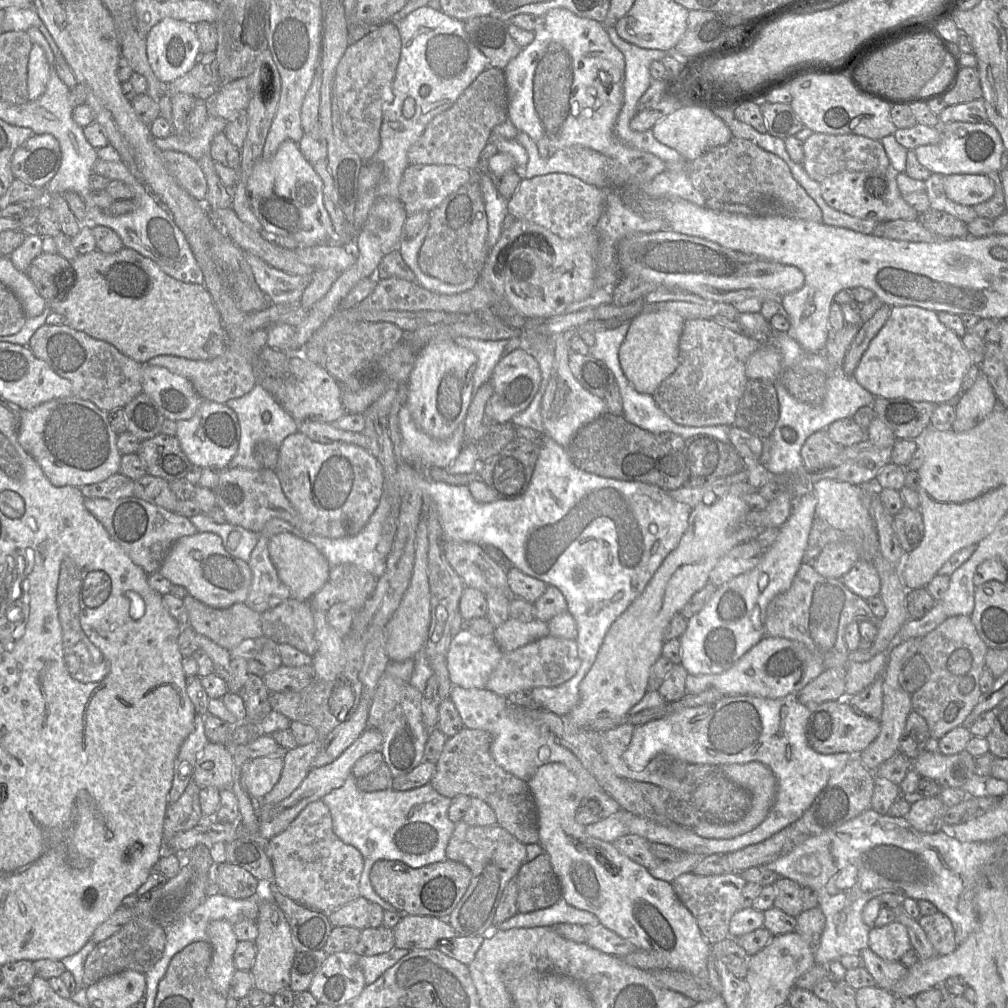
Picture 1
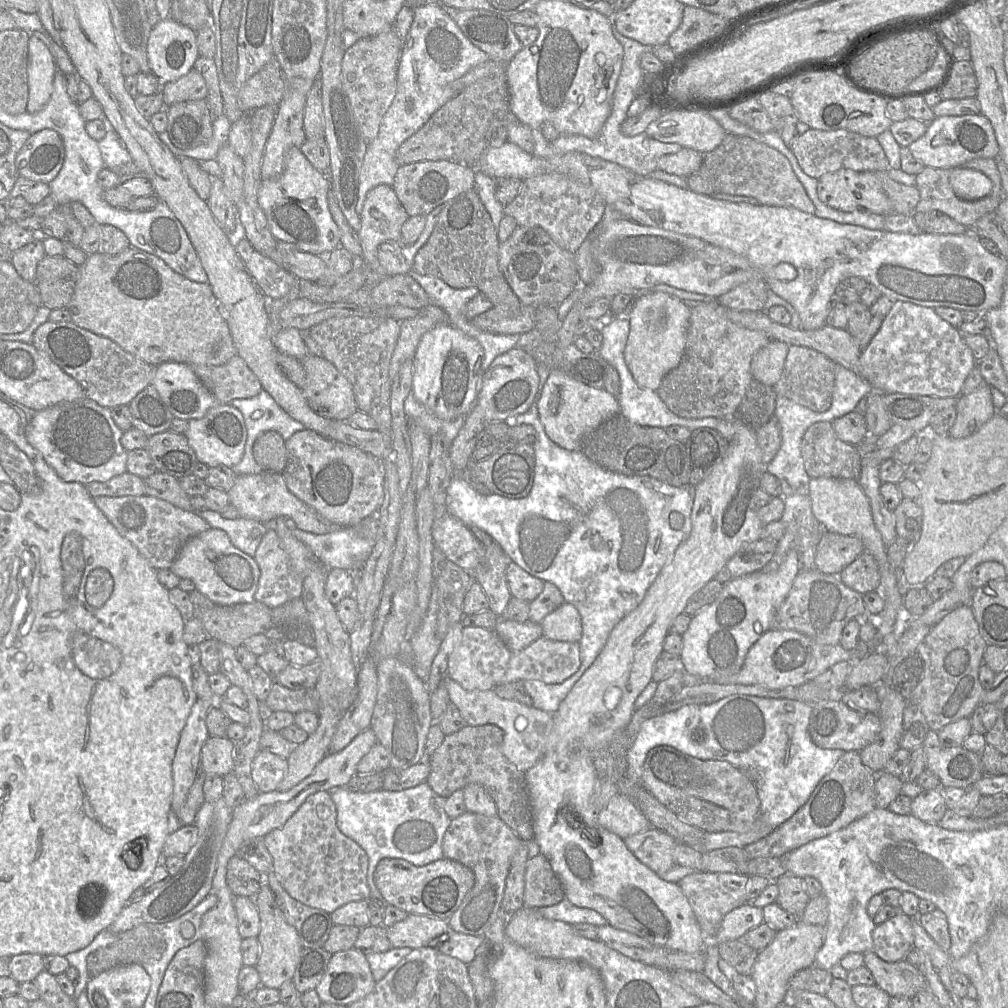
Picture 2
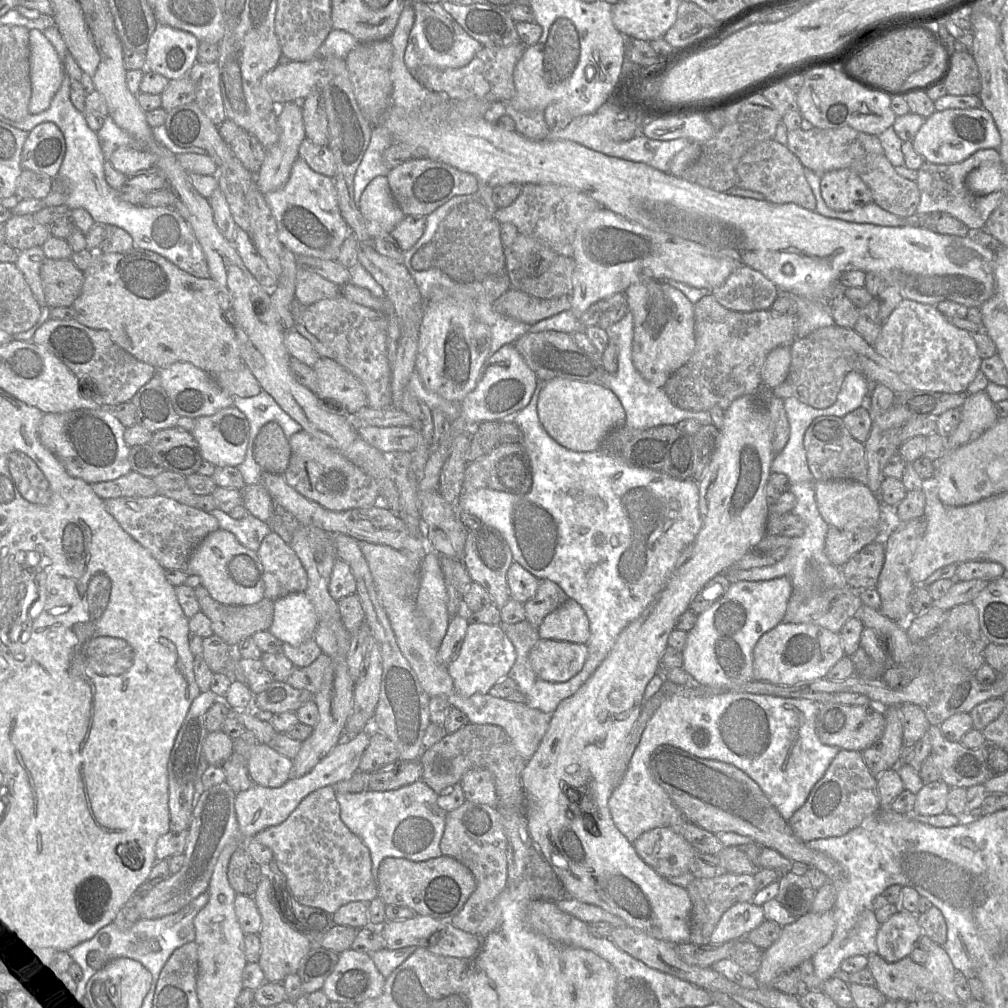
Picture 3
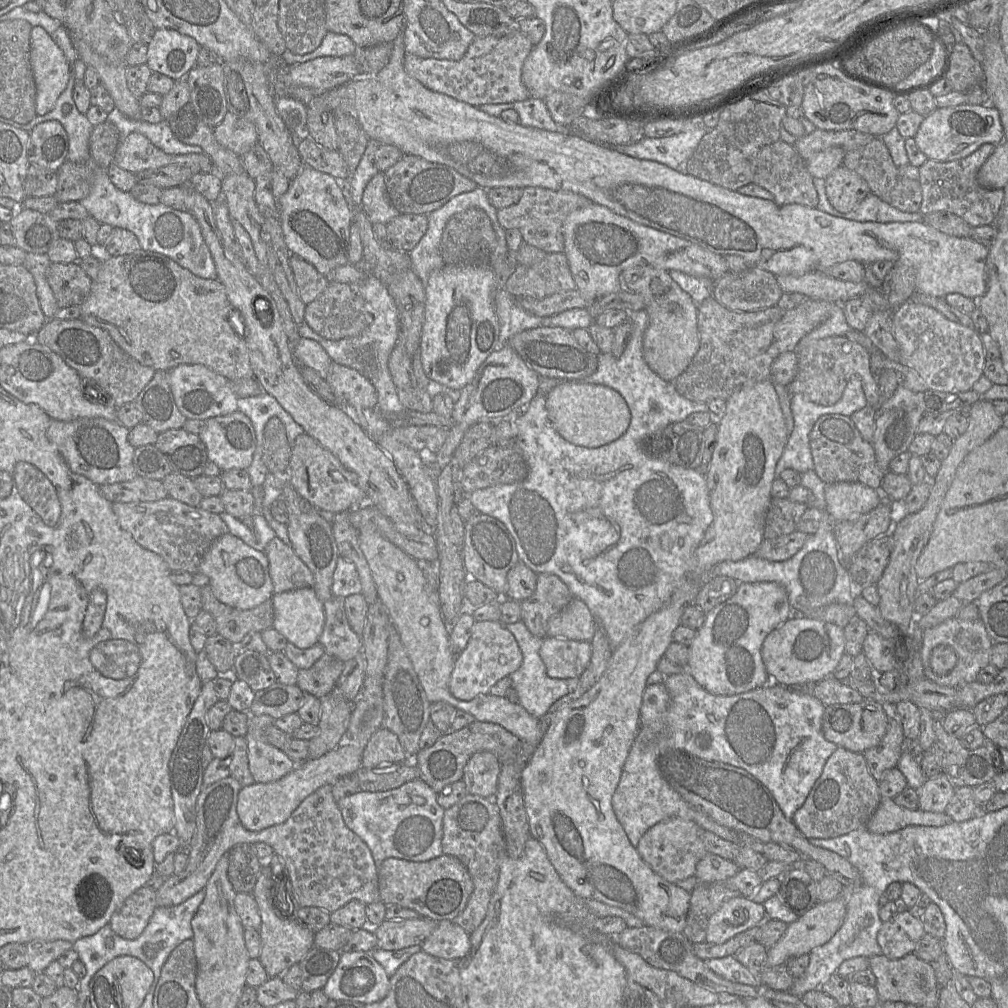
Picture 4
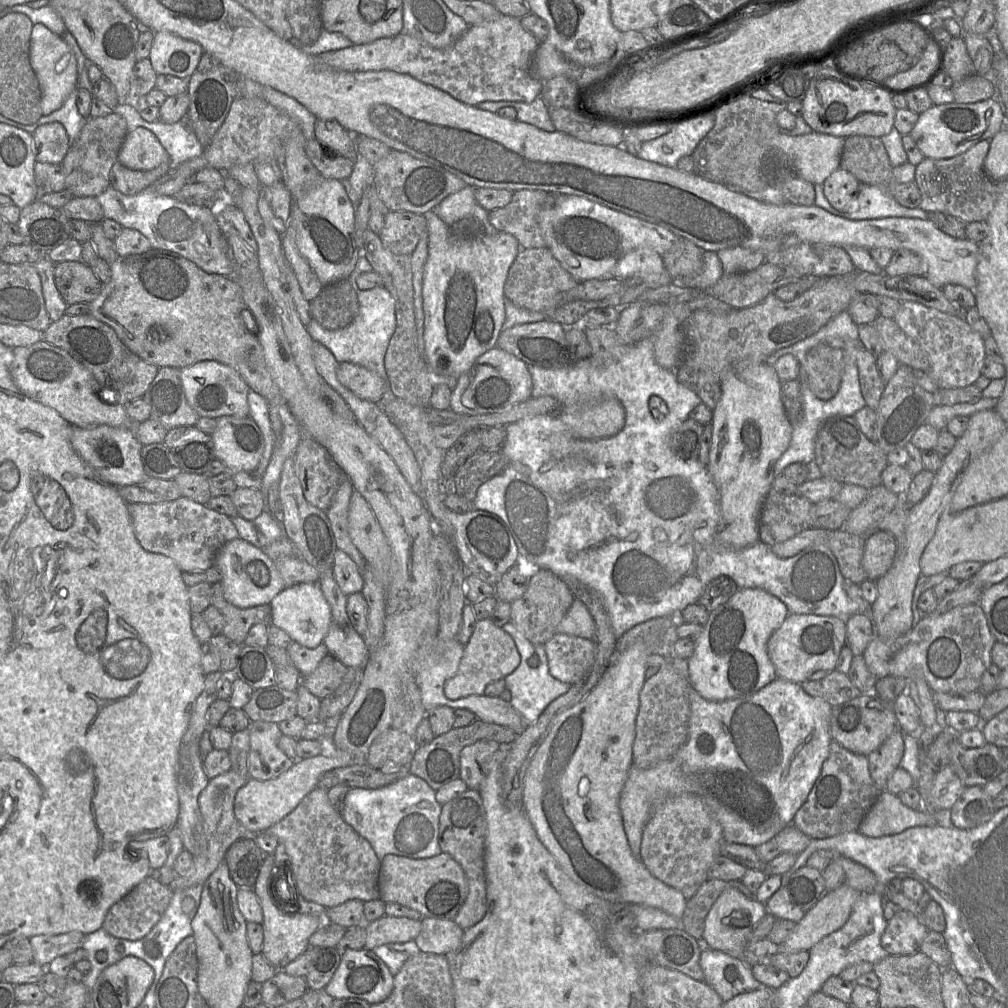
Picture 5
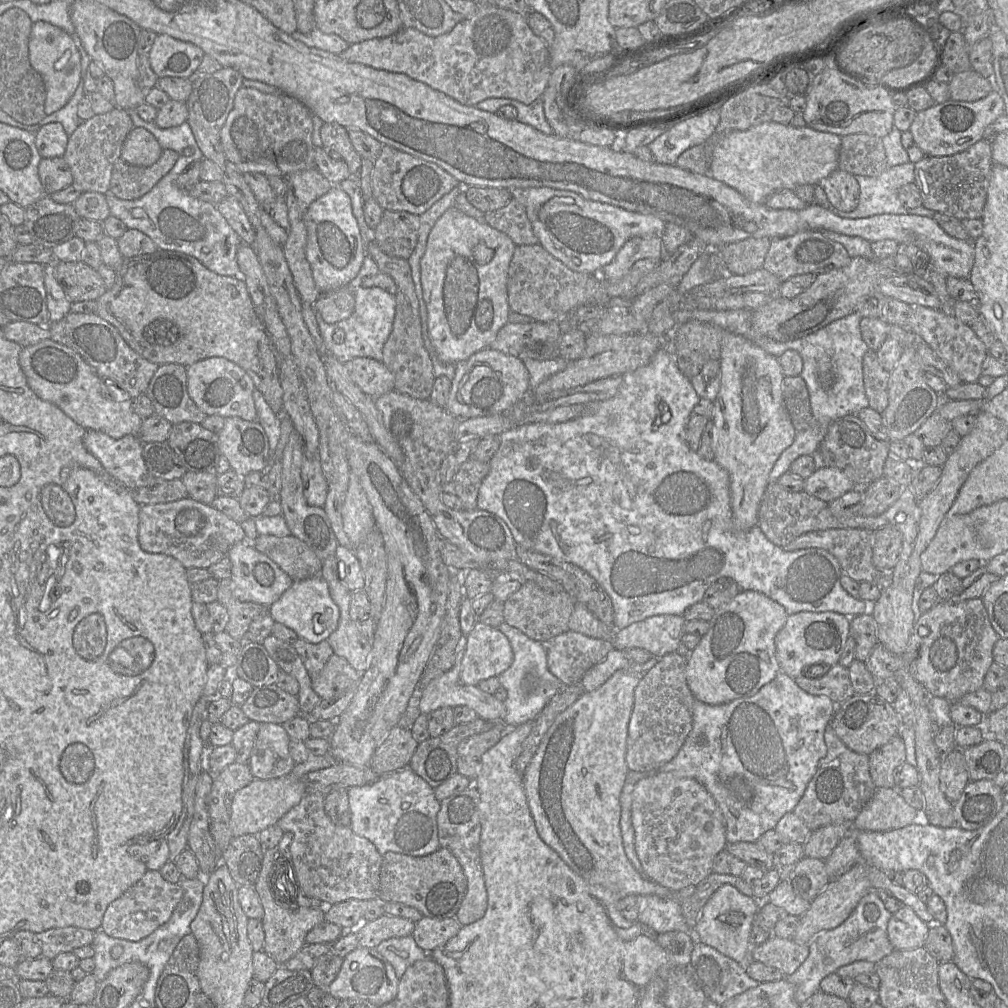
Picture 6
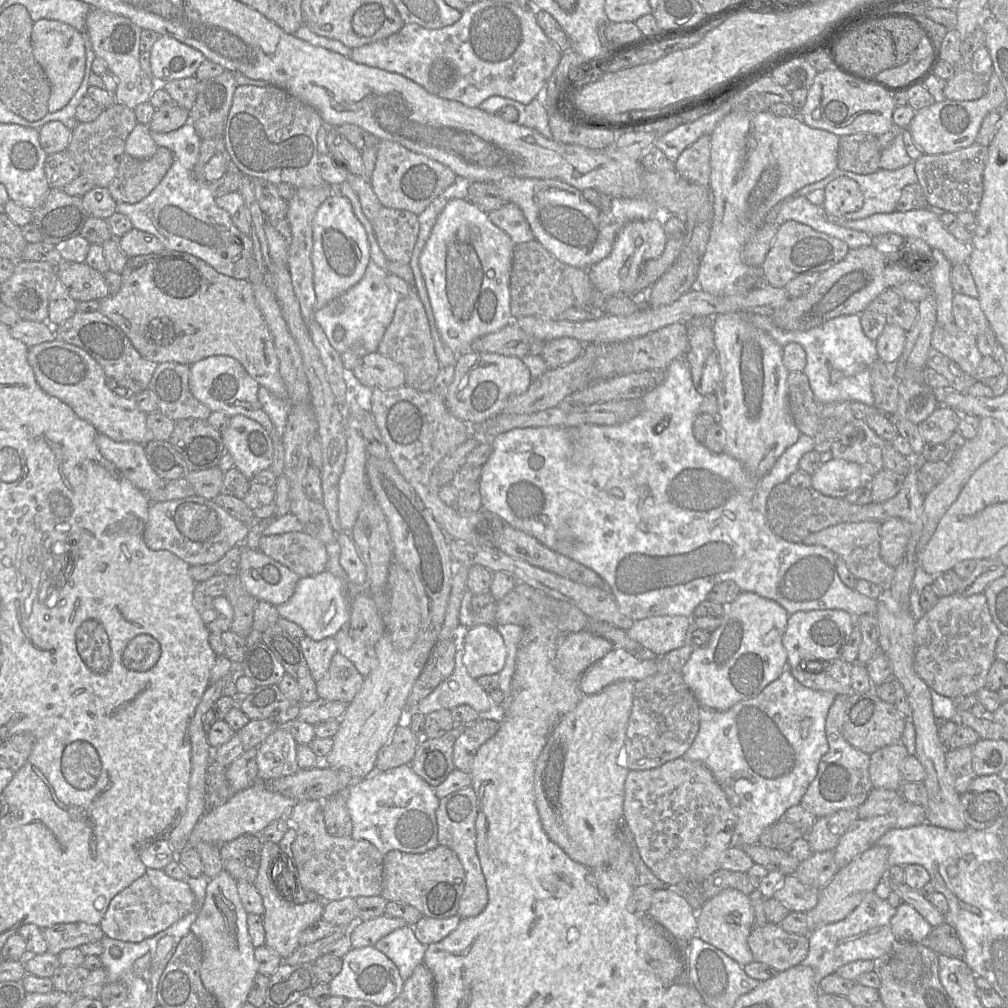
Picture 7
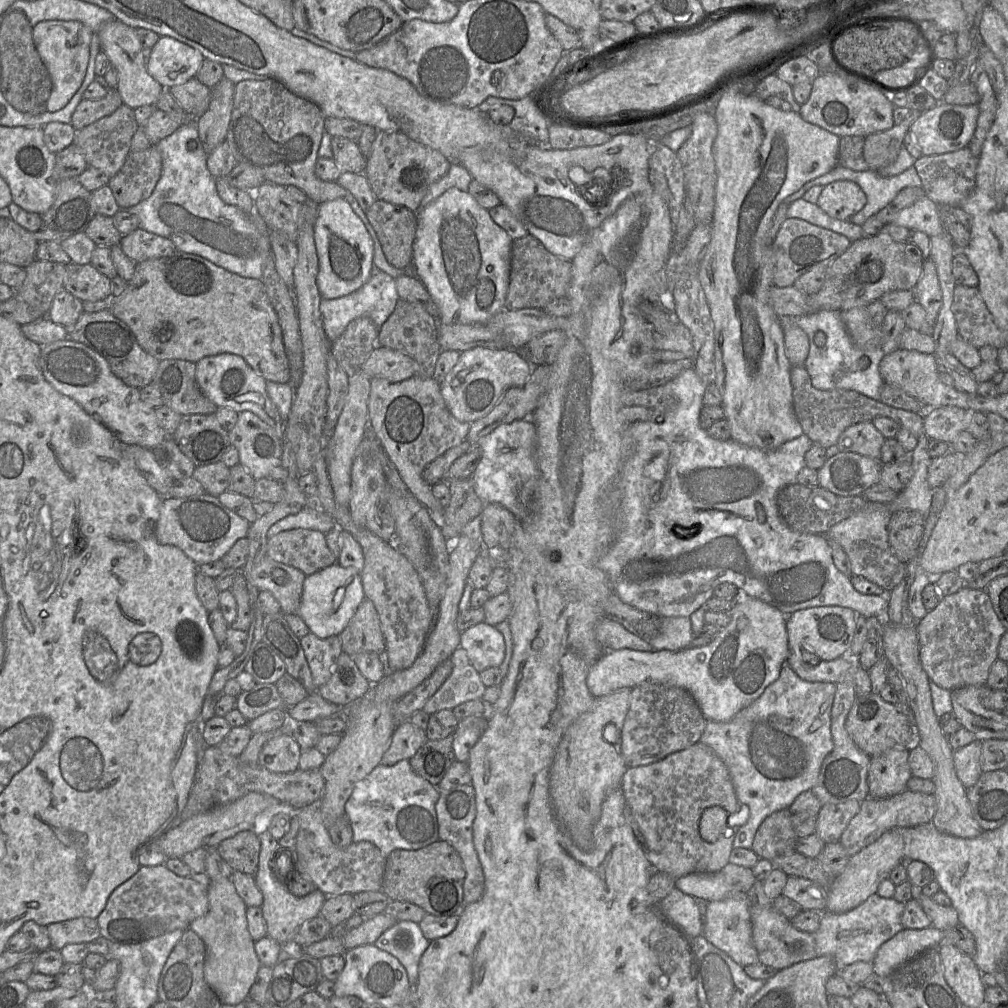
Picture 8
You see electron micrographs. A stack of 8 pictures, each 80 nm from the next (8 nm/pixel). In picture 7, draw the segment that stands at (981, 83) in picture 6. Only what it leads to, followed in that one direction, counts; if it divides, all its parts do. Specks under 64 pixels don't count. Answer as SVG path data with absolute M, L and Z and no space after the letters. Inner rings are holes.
M972 70L956 71L954 76L947 80L944 89L945 98L955 101L973 101L978 100L987 92L987 84L980 80Z

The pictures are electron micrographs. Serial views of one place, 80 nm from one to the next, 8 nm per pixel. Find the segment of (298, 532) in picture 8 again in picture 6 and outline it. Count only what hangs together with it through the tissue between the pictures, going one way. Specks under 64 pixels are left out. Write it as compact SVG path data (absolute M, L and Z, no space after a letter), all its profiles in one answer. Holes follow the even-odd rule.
M258 535L251 544L294 581L311 578L319 575L321 571L323 561L304 542L293 535L284 537Z

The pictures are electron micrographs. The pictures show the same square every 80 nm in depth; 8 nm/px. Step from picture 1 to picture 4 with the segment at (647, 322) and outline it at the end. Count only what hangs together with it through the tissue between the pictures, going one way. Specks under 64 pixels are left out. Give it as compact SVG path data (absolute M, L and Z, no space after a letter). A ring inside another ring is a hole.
M650 265L634 266L620 274L622 289L642 296L649 322L643 337L643 356L652 371L667 382L675 380L699 348L697 305L671 278L668 271Z

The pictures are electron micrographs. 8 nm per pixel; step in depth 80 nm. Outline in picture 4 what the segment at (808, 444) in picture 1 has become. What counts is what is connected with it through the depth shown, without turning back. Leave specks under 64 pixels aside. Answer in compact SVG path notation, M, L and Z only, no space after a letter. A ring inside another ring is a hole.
M822 415L809 434L814 471L825 484L859 482L880 490L884 473L876 460L874 447L860 434L850 416Z

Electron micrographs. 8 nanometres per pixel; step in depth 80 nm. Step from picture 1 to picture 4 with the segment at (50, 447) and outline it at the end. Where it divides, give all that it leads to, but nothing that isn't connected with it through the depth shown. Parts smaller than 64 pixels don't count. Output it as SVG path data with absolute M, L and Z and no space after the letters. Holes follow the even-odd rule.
M82 418L63 422L51 419L46 434L74 473L101 486L130 481L137 477L133 466L135 447L128 441L129 431L117 420Z

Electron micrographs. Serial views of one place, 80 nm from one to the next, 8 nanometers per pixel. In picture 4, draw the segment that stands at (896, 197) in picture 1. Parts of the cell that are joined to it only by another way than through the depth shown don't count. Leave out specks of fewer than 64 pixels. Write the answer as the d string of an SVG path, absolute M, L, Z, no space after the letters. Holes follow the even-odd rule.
M843 165L825 178L825 190L830 204L841 213L853 210L870 192L865 180Z

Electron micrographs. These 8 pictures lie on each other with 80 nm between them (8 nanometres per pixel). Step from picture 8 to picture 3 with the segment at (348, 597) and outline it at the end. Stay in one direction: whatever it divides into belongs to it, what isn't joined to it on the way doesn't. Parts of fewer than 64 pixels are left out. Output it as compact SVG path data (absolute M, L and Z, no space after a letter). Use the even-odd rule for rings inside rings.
M305 593L290 594L274 601L274 617L269 632L282 643L298 647L313 638L319 620Z

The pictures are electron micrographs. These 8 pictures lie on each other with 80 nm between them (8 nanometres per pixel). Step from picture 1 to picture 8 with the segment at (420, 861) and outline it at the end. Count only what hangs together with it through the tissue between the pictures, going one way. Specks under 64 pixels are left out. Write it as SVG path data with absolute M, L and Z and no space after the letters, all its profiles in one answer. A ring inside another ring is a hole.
M405 759L392 766L379 764L364 779L358 781L345 804L345 813L353 829L353 842L369 841L376 845L385 857L396 849L418 850L439 840L436 803L440 791L416 774Z

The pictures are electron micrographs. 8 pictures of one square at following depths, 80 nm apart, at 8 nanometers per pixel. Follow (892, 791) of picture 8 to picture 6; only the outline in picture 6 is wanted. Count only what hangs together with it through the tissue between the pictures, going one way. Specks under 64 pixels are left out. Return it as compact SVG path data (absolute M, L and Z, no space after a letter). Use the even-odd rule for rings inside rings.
M898 734L869 754L869 772L874 786L895 788L896 773L904 762L906 762L905 744Z

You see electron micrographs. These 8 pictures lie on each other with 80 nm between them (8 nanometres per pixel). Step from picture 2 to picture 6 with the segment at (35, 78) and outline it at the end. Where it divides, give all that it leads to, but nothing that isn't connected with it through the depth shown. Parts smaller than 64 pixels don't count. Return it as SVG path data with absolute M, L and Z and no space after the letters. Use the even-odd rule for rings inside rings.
M48 22L33 23L29 38L29 61L41 75L45 88L45 113L50 115L66 105L73 96L81 73L81 56L70 34Z

